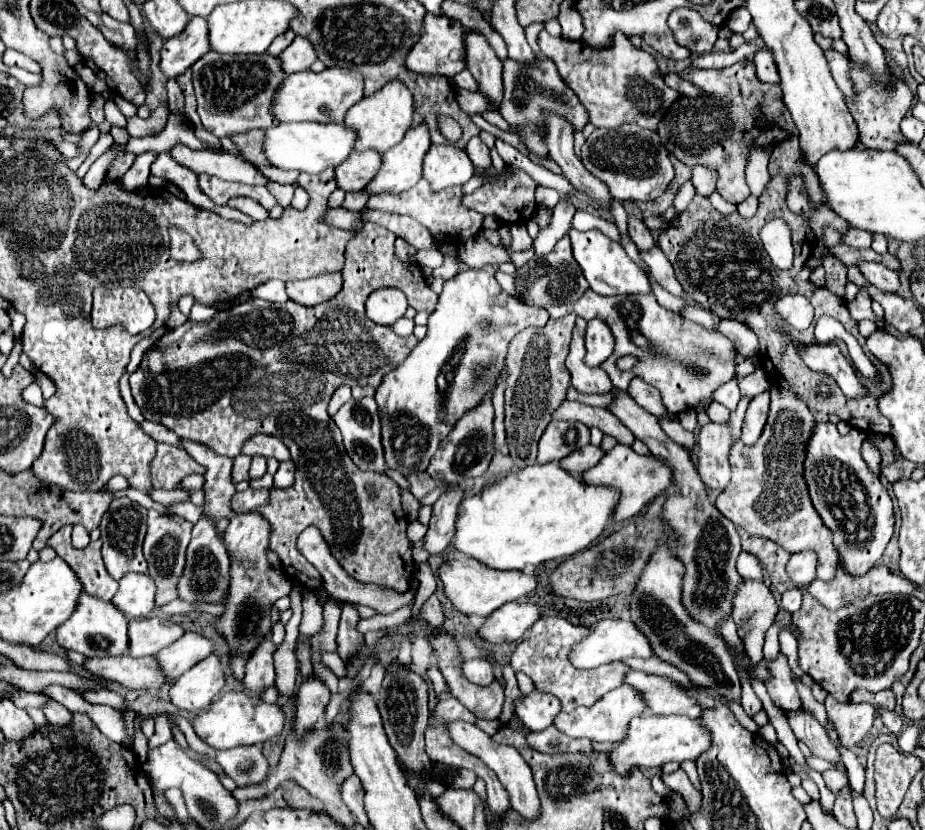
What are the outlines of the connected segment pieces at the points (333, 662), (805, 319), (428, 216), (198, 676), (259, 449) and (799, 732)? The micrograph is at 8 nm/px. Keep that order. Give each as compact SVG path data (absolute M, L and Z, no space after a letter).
M337 652L321 653L321 662L328 666L338 678L346 676L346 666Z
M781 296L774 304L777 315L796 330L806 330L812 324L814 308L804 296Z
M422 178L414 188L400 192L400 194L388 194L388 192L372 194L366 208L392 212L392 214L406 214L406 216L418 220L424 228L428 228L428 232L436 238L436 242L460 248L464 242L468 242L472 236L476 236L482 230L482 220L484 220L482 214L466 208L462 204L462 198L464 198L464 194L462 194L460 186L444 188L442 192L434 192L430 188L430 184Z
M210 654L172 684L170 700L182 710L198 712L212 704L224 684L226 676L222 672L222 662L216 654Z
M260 434L256 438L250 438L244 444L242 454L248 454L248 456L260 454L260 456L266 456L266 458L274 456L280 462L282 460L290 460L290 452L288 452L288 448L280 440L278 438L272 438L272 436L264 436L264 434Z
M798 708L792 712L786 712L786 718L796 738L802 740L812 750L814 756L826 758L830 762L840 762L840 754L832 744L832 740L828 738L828 730L816 720L816 716L810 710Z

